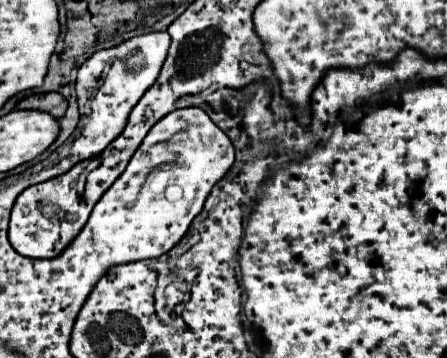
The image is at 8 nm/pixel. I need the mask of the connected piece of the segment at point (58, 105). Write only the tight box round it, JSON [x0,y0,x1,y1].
[17,93,67,119]

